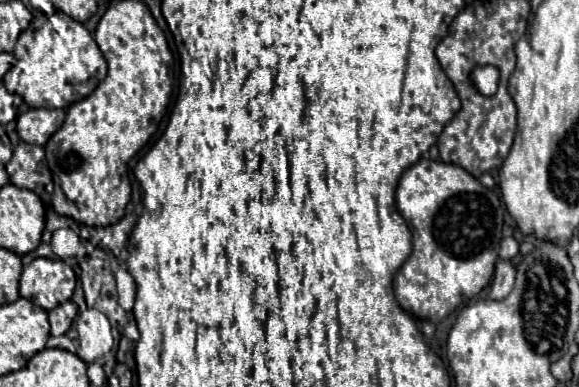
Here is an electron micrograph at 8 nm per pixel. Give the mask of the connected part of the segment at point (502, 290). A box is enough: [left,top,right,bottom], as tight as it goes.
[491,261,515,299]

